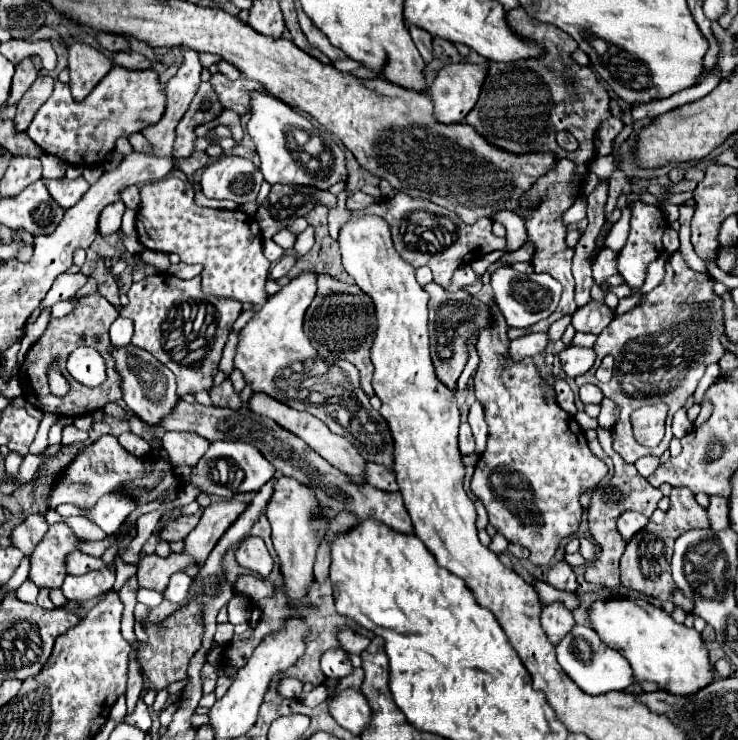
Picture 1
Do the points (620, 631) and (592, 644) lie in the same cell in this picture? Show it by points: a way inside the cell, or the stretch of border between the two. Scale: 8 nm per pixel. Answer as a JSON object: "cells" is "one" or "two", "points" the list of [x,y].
{"cells":"two","points":[[592,627],[607,646],[610,646],[627,659],[638,681],[653,682],[659,686],[659,690]]}

